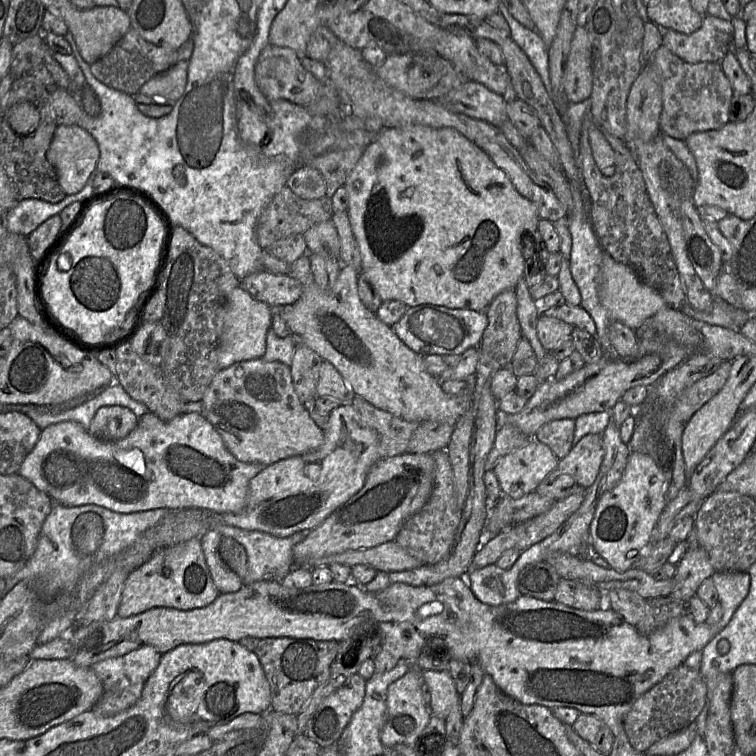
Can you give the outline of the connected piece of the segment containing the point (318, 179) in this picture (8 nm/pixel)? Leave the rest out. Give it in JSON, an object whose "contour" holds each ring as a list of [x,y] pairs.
{"contour":[[[300,165],[288,177],[286,186],[302,199],[319,199],[326,195],[323,175],[310,165]]]}

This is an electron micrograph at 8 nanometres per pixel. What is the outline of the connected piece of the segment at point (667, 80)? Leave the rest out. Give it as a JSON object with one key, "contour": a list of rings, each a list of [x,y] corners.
{"contour":[[[661,45],[648,62],[649,70],[662,91],[660,130],[676,139],[684,140],[694,132],[718,129],[729,122],[729,105],[733,96],[731,84],[718,62],[688,63]]]}

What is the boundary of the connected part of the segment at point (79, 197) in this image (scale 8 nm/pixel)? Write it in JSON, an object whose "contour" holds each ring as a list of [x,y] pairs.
{"contour":[[[95,170],[79,193],[66,195],[62,201],[56,204],[35,198],[20,201],[6,212],[7,231],[28,237],[40,224],[53,215],[59,215],[65,207],[75,202],[82,204],[93,196],[93,180],[96,173],[98,171]]]}

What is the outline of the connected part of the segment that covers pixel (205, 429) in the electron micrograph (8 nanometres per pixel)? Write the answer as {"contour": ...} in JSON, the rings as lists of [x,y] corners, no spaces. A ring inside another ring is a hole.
{"contour":[[[147,412],[138,418],[135,429],[125,438],[117,441],[103,440],[92,435],[89,430],[73,421],[58,422],[41,430],[40,437],[33,450],[25,457],[18,474],[33,483],[39,490],[45,492],[55,502],[64,506],[80,506],[95,504],[118,513],[132,513],[159,508],[168,509],[205,509],[218,514],[238,513],[247,505],[249,483],[262,469],[264,465],[259,463],[246,463],[239,461],[227,449],[220,434],[214,426],[199,413],[183,413],[170,420],[162,420],[155,414]]]}

